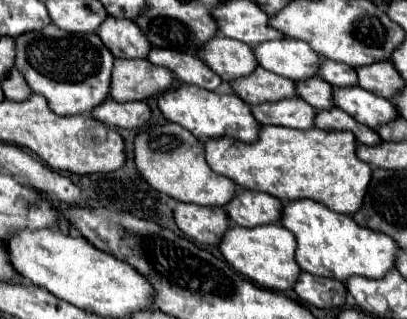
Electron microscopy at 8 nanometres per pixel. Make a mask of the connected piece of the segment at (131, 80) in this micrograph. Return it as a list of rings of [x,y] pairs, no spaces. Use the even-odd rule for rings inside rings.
[[[116,59],[110,81],[114,101],[142,101],[170,89],[174,75],[166,67],[156,67],[146,59]]]

